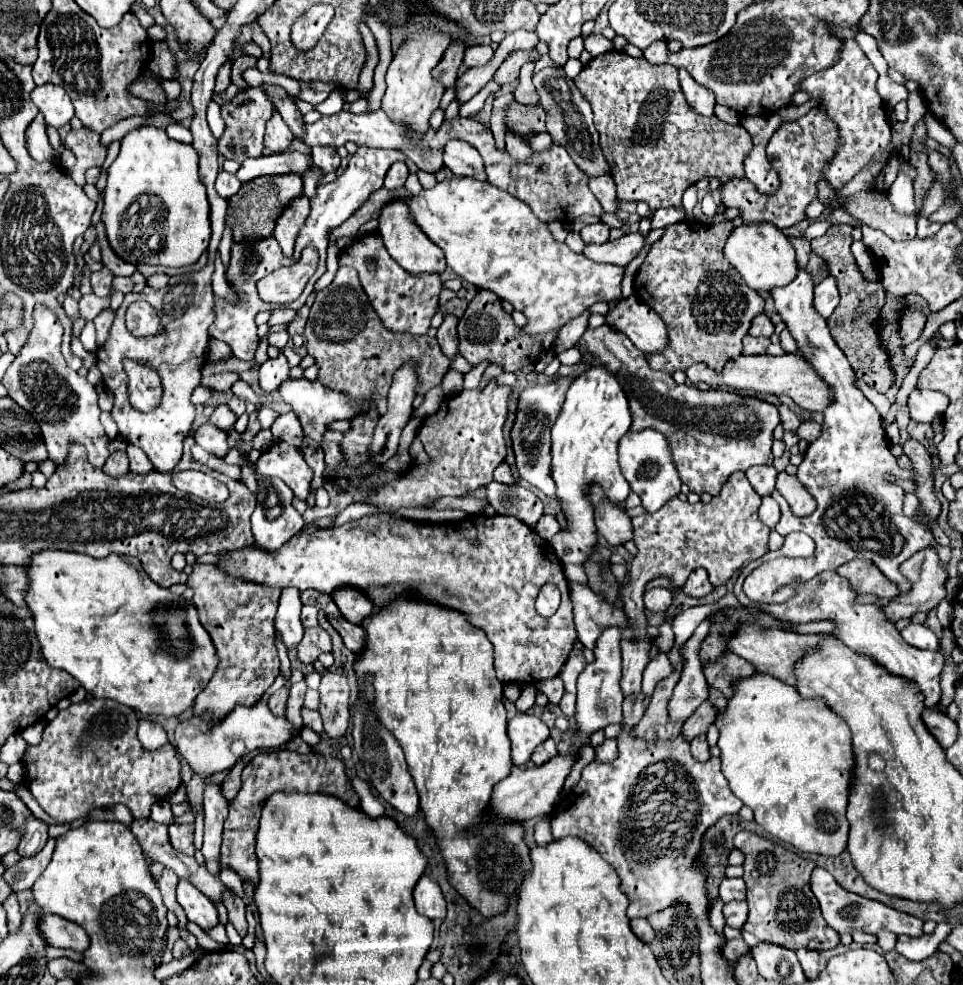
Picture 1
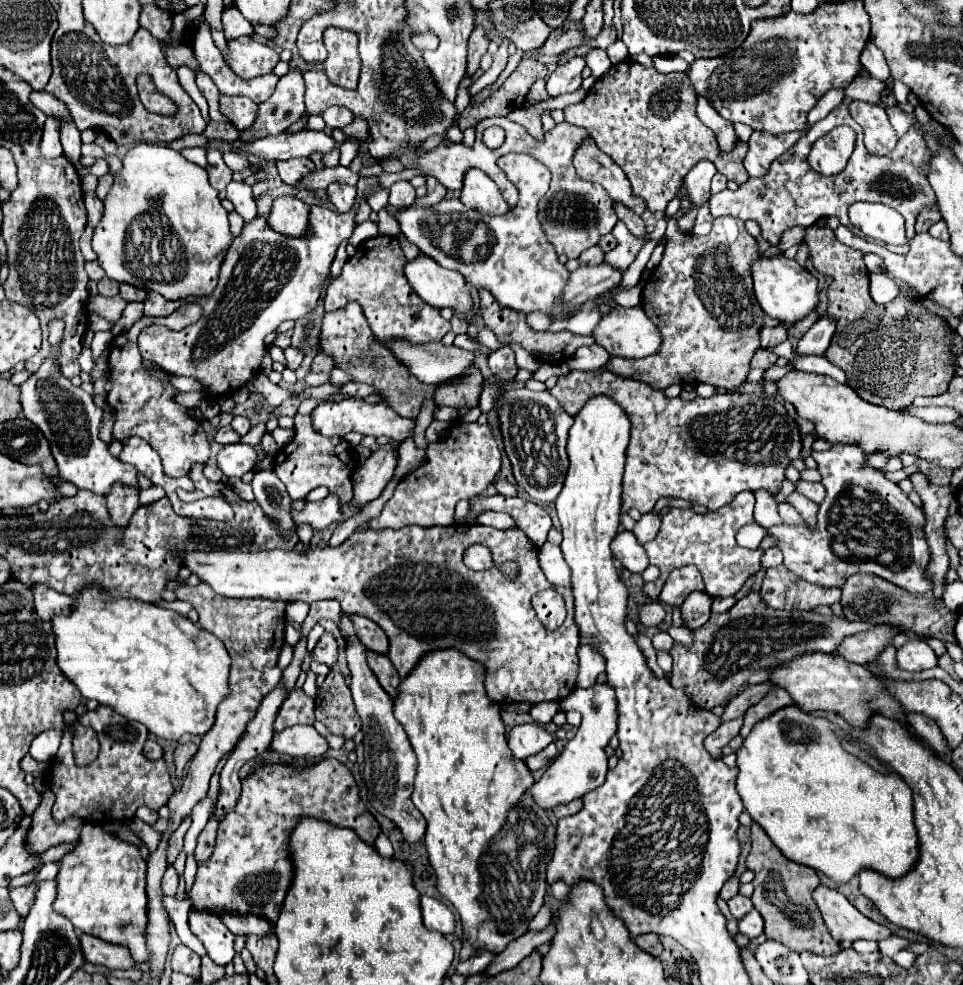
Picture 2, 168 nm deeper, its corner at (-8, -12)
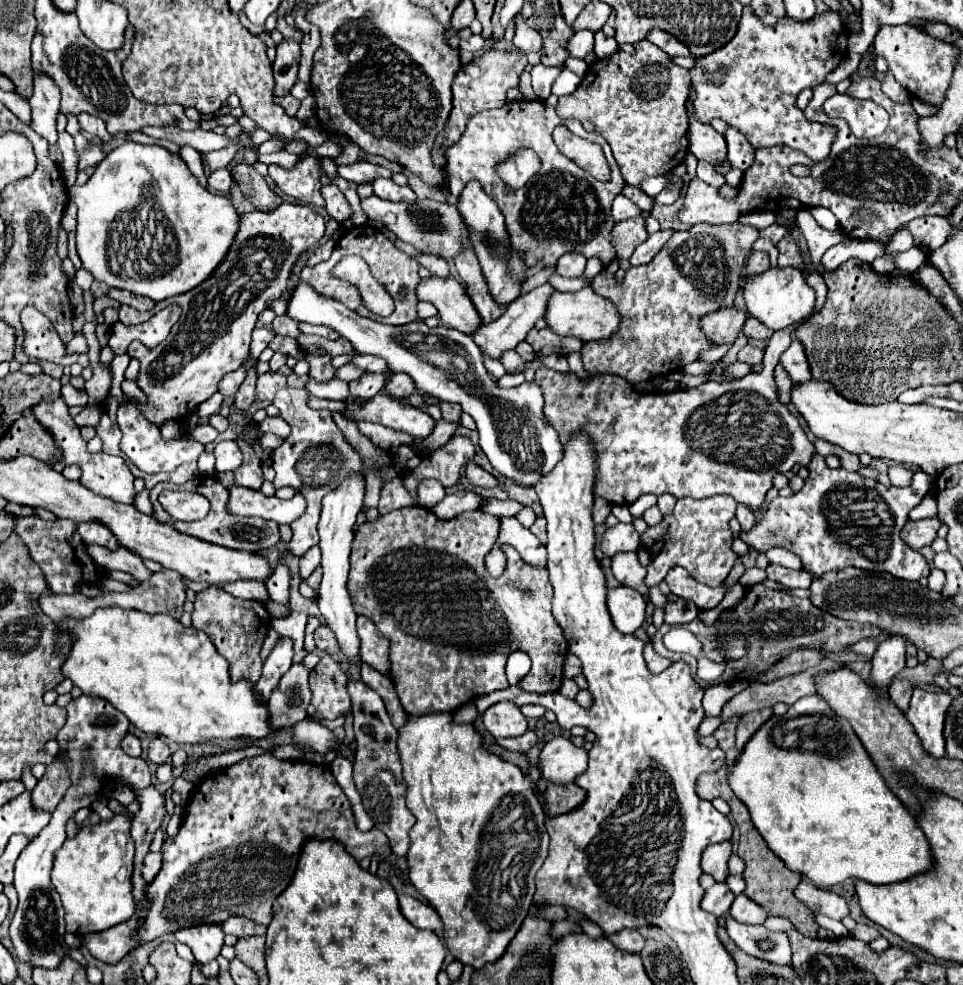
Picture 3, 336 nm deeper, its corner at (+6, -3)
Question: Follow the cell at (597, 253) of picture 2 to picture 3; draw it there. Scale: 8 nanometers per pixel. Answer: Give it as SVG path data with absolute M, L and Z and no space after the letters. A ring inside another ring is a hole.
M564 254L560 260L558 260L558 266L556 266L556 272L564 278L578 278L582 276L584 272L584 266L586 266L586 258L582 254Z

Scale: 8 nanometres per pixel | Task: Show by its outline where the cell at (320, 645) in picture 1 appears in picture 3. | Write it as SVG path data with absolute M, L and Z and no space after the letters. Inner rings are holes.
M320 626L320 628L314 632L314 638L316 638L316 648L318 648L318 650L328 652L328 654L340 652L338 640L334 638L334 632L332 632L328 626Z

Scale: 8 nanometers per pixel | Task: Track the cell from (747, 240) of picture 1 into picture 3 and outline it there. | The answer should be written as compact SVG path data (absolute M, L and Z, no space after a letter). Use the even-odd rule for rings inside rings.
M770 268L768 272L754 276L744 286L744 300L748 306L748 314L758 318L764 326L768 326L774 332L784 330L788 326L804 320L806 316L810 316L814 312L814 306L816 306L814 290L806 284L802 272L796 268L784 268L784 270Z

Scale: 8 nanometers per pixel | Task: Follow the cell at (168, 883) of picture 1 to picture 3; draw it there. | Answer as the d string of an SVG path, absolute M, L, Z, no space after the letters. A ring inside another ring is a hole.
M154 852L146 854L144 866L142 866L142 878L150 884L154 876L160 872L160 868L162 868L162 854L154 854Z

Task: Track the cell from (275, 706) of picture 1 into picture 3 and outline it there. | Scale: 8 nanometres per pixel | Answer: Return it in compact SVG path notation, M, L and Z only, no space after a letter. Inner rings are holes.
M302 662L292 664L290 670L280 678L278 686L274 688L268 708L270 708L270 724L272 728L290 728L294 722L304 720L306 708L310 704L310 686L308 686L310 668Z

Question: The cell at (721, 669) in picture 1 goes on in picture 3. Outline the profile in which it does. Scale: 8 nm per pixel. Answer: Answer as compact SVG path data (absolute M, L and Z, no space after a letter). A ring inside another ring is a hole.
M764 708L764 710L742 716L742 720L738 724L738 732L736 732L738 752L742 752L742 746L746 746L746 742L752 738L752 734L758 730L758 726L762 726L762 722L766 722L770 716L772 716L772 708Z

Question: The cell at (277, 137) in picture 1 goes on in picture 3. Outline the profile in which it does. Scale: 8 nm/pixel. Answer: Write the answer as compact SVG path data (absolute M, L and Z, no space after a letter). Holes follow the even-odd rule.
M302 154L298 166L294 170L284 170L276 164L268 166L268 174L274 178L276 186L300 200L302 204L310 204L310 206L324 206L324 198L320 194L320 162L310 156L310 154Z

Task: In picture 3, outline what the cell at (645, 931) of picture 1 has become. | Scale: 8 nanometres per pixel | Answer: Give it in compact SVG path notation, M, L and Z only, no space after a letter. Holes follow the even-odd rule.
M620 930L618 934L610 934L606 936L618 950L622 952L628 952L628 954L640 954L642 946L644 946L644 938L636 932L636 930Z

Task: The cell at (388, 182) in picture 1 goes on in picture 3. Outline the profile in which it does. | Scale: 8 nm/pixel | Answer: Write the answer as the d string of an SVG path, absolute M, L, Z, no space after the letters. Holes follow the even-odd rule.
M378 178L372 186L374 186L374 194L384 200L392 200L392 202L414 202L416 200L416 194L412 192L410 186L398 186L390 178Z

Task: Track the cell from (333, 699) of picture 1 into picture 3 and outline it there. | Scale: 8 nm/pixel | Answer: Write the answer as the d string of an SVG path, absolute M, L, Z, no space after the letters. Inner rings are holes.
M324 654L320 664L310 674L312 702L308 706L308 716L316 720L334 720L346 714L350 708L348 696L348 674L340 662L330 654Z

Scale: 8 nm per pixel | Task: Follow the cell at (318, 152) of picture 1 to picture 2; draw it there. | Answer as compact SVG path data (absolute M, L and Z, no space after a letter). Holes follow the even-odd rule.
M332 183L328 187L328 197L330 197L330 201L334 203L334 207L338 211L348 211L352 207L352 203L354 203L356 187L346 185L346 183L344 185L342 183Z

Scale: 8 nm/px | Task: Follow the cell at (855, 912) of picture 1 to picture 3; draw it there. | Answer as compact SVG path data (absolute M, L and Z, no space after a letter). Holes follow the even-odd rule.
M800 882L794 890L794 896L806 904L812 912L818 912L818 914L824 914L828 918L834 918L834 920L842 920L844 916L848 916L848 904L842 896L830 892L830 890L824 890L824 888L818 888L810 882Z

